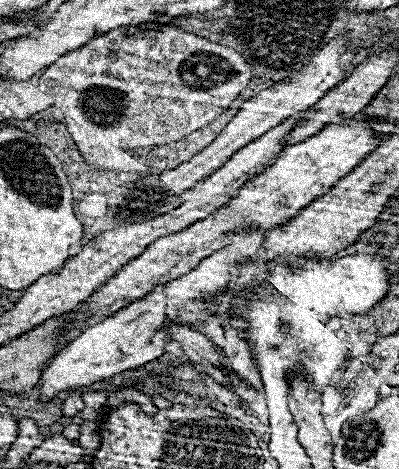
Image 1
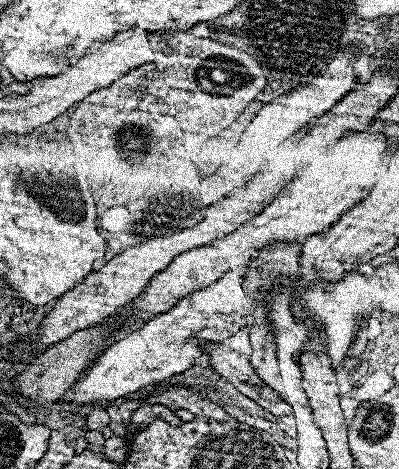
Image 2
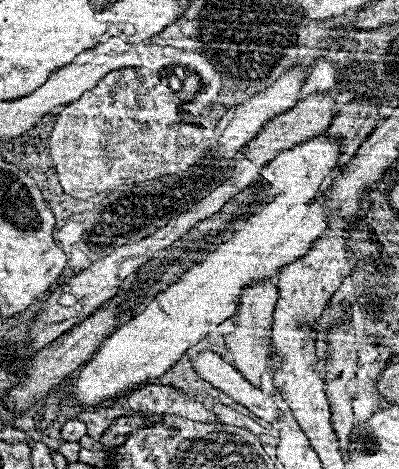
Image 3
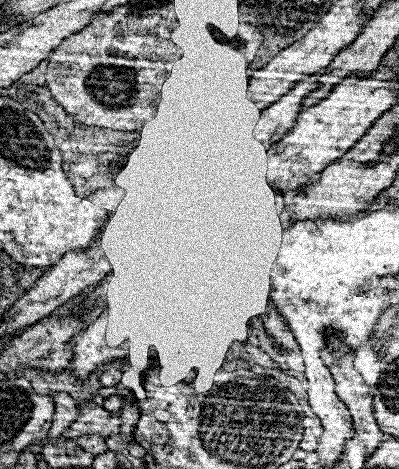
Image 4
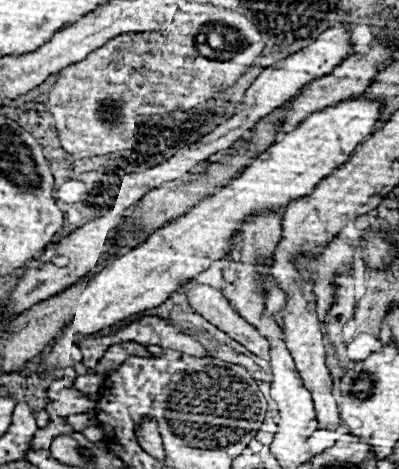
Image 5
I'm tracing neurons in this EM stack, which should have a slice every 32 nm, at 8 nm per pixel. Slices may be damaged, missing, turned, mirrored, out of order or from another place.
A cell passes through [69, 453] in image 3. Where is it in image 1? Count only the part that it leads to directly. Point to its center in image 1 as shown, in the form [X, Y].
[71, 431]

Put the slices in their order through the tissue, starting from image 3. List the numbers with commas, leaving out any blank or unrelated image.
3, 5, 2, 1, 4

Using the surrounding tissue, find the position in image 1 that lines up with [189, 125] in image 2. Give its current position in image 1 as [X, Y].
[172, 118]

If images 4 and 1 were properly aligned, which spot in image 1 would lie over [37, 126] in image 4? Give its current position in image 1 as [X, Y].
[52, 163]

